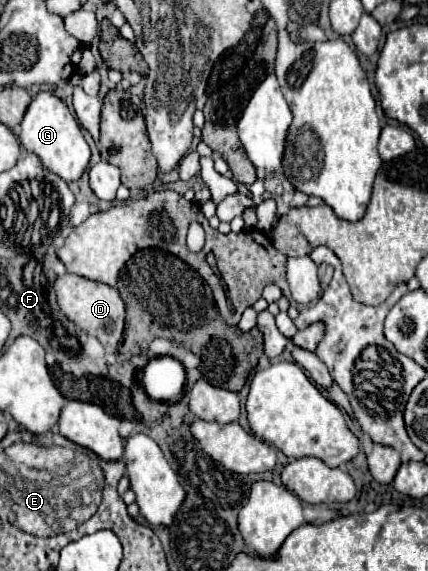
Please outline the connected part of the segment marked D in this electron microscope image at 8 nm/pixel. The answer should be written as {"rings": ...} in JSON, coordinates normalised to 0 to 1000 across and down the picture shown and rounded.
{"rings":[[[152,478],[129,492],[129,513],[147,552],[199,583],[227,590],[250,618],[269,618],[287,587],[287,566],[292,566],[292,534],[278,520],[278,510],[269,503],[250,503],[245,496],[227,496],[185,482]]]}

